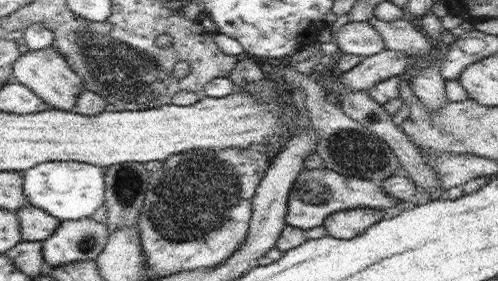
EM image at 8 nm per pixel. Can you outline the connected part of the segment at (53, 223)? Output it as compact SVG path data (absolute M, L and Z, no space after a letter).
M28 204L16 212L20 236L25 241L44 242L59 227L60 219L49 215L45 210Z

